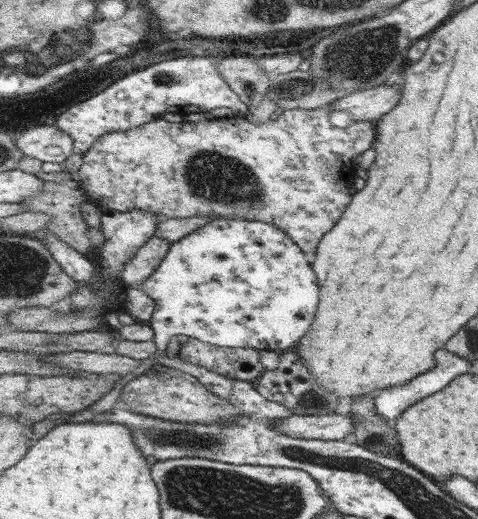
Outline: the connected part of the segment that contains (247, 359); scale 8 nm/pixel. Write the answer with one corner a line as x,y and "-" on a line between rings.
175,335
165,351
172,359
184,359
233,381
254,383
262,369
256,349
218,347
188,336

